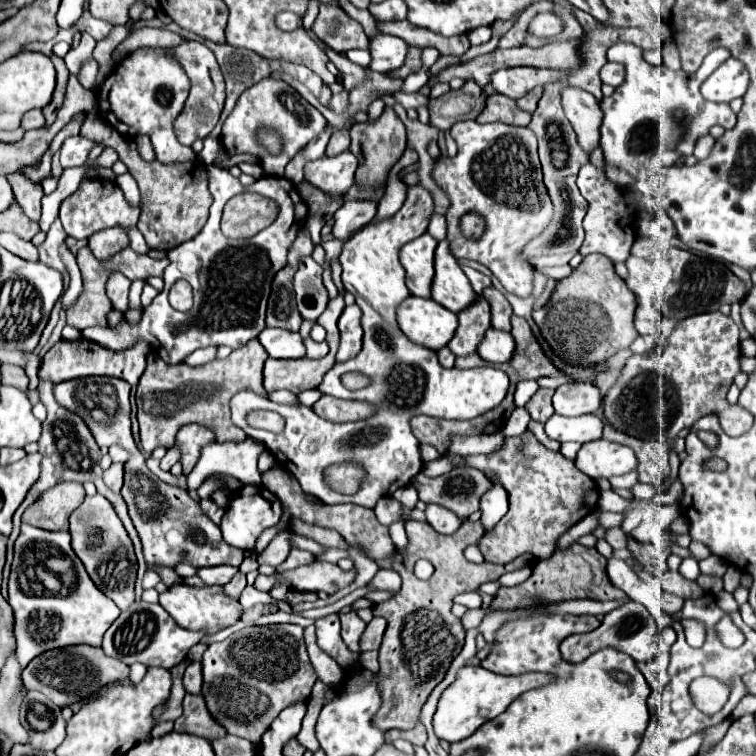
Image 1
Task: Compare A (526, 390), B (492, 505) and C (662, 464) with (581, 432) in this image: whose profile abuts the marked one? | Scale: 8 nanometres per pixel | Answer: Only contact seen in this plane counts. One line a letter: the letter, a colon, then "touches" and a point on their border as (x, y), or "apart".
A: apart
B: apart
C: touches (603, 429)

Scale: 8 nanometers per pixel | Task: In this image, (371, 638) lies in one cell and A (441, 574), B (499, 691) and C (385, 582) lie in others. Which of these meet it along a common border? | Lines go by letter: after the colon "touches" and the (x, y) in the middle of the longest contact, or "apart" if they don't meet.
A: touches (385, 630)
B: apart
C: apart

